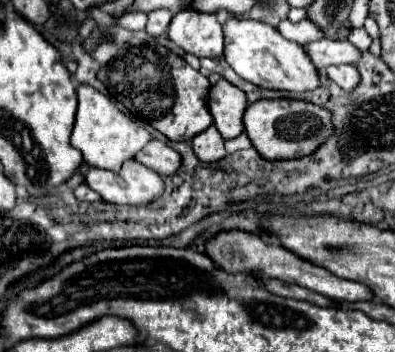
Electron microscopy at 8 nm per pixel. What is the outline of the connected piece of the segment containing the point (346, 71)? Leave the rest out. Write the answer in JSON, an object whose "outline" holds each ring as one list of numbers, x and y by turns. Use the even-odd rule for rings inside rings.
{"outline":[[342,64,342,66,330,66,328,70,328,78,334,80,342,90,350,92,360,84,360,72,356,70,356,66,352,64]]}

